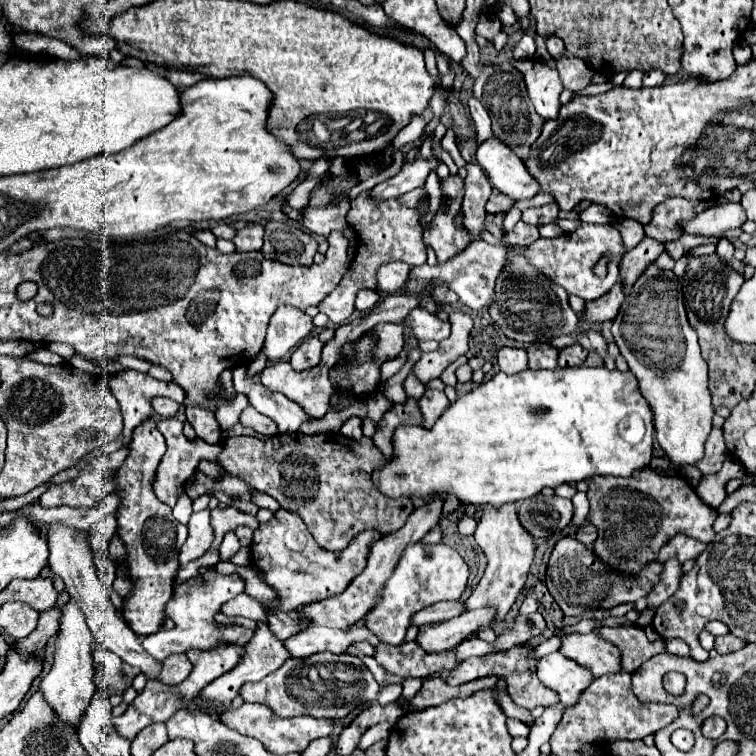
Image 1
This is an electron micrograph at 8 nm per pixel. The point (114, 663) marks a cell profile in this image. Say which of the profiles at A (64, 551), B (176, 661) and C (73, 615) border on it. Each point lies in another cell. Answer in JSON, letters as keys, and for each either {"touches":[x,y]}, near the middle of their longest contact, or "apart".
{"A":{"touches":[110,651]},"B":"apart","C":{"touches":[93,667]}}

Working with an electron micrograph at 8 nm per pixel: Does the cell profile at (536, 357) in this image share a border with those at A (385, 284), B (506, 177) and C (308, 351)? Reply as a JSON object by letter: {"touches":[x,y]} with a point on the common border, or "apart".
{"A":"apart","B":"apart","C":"apart"}

